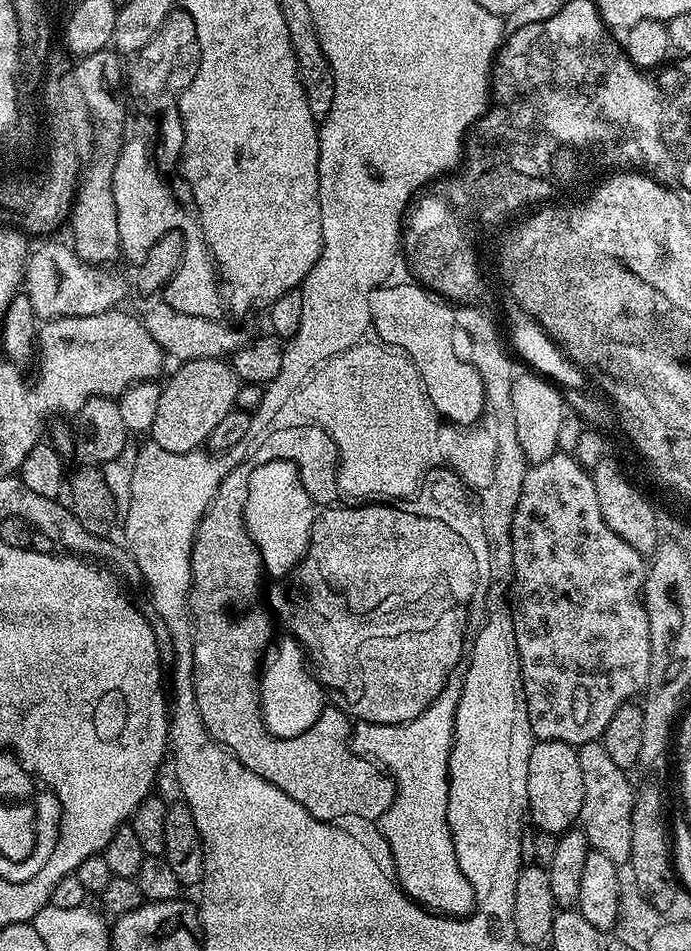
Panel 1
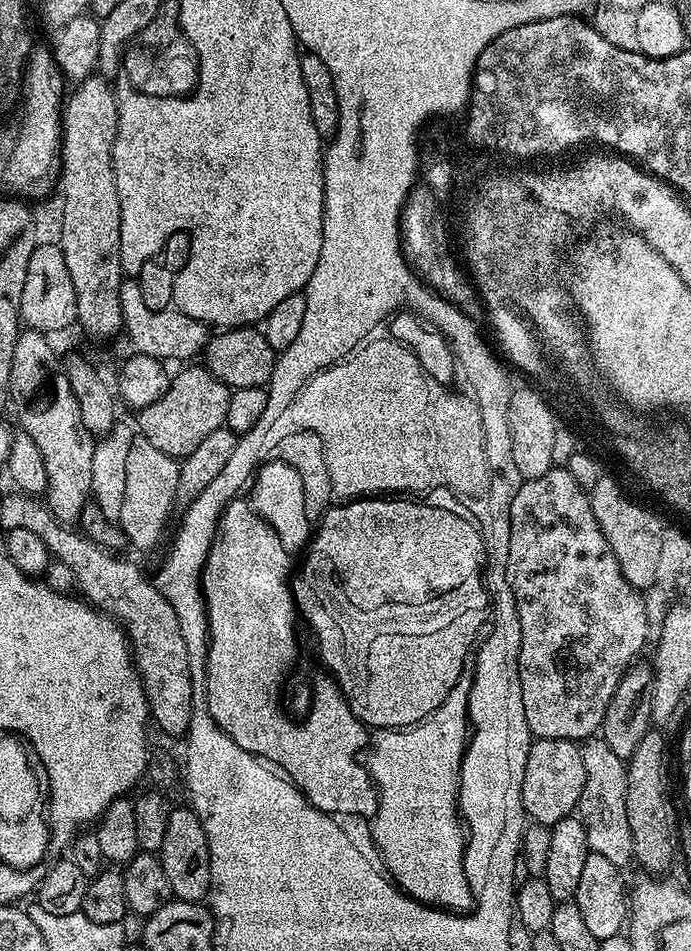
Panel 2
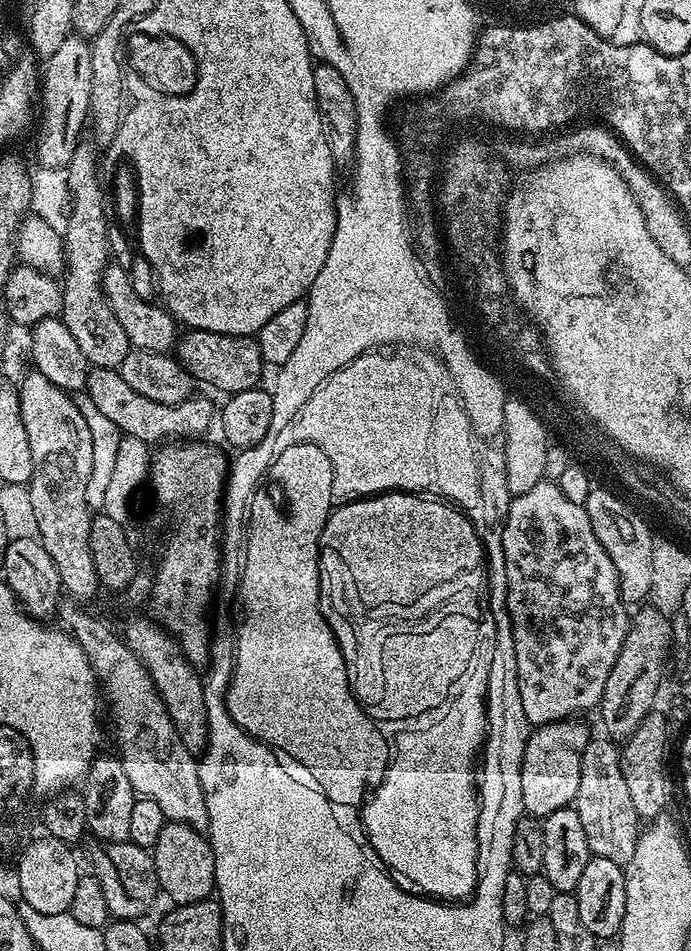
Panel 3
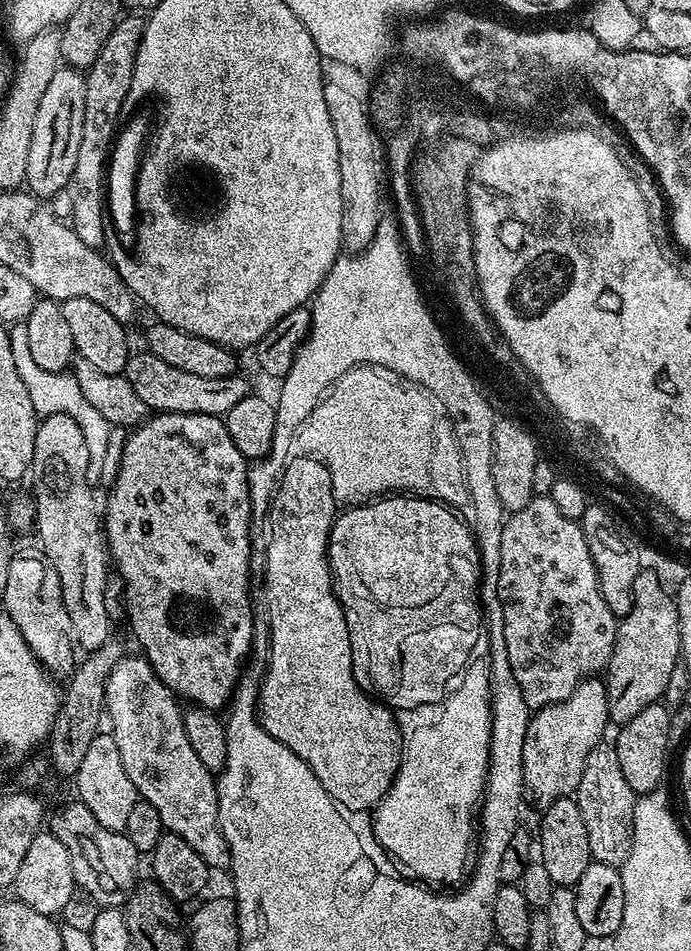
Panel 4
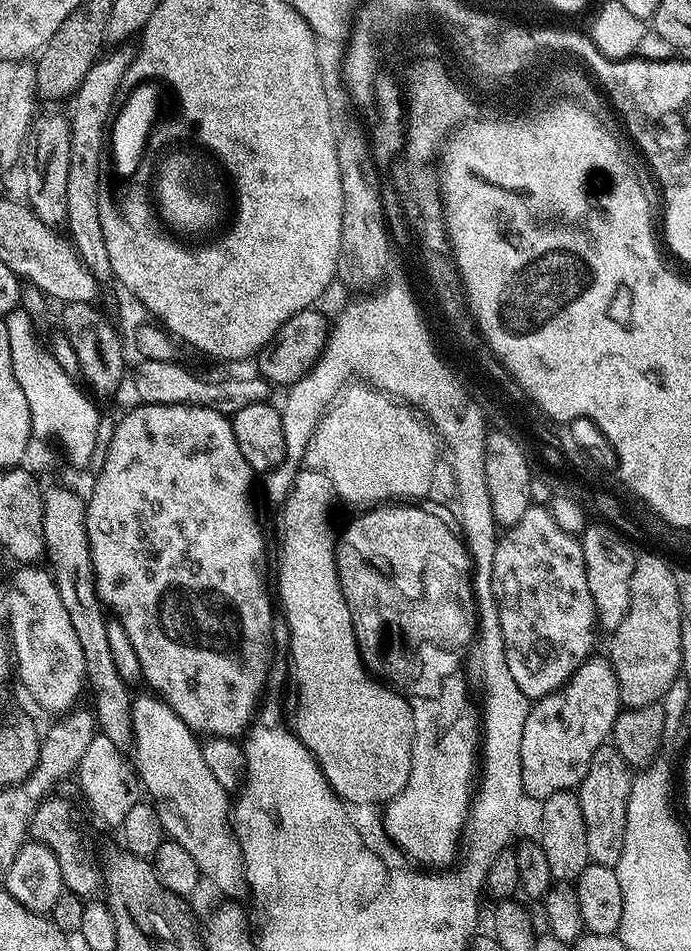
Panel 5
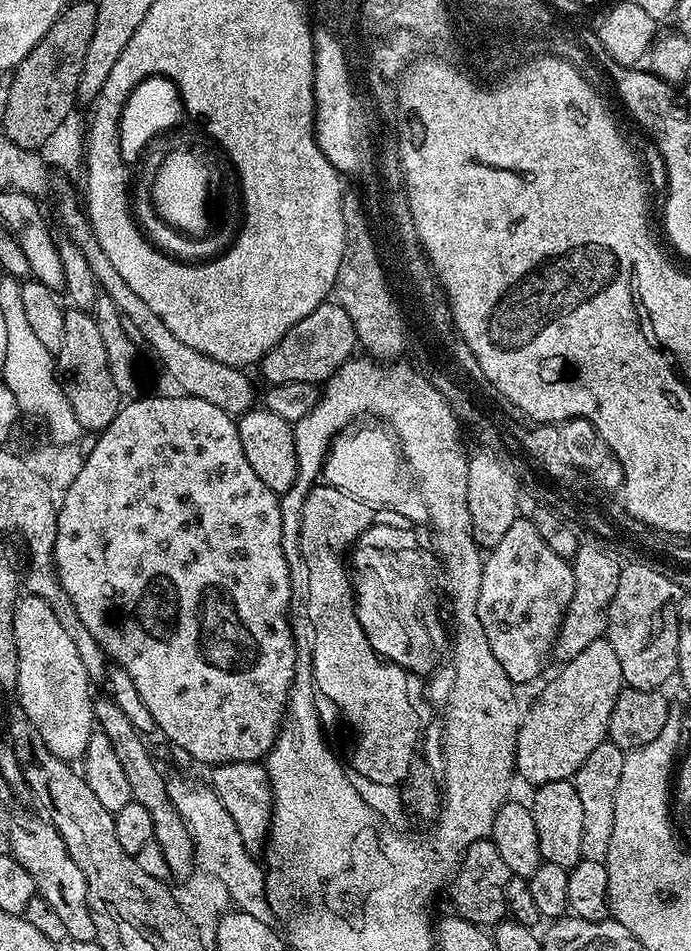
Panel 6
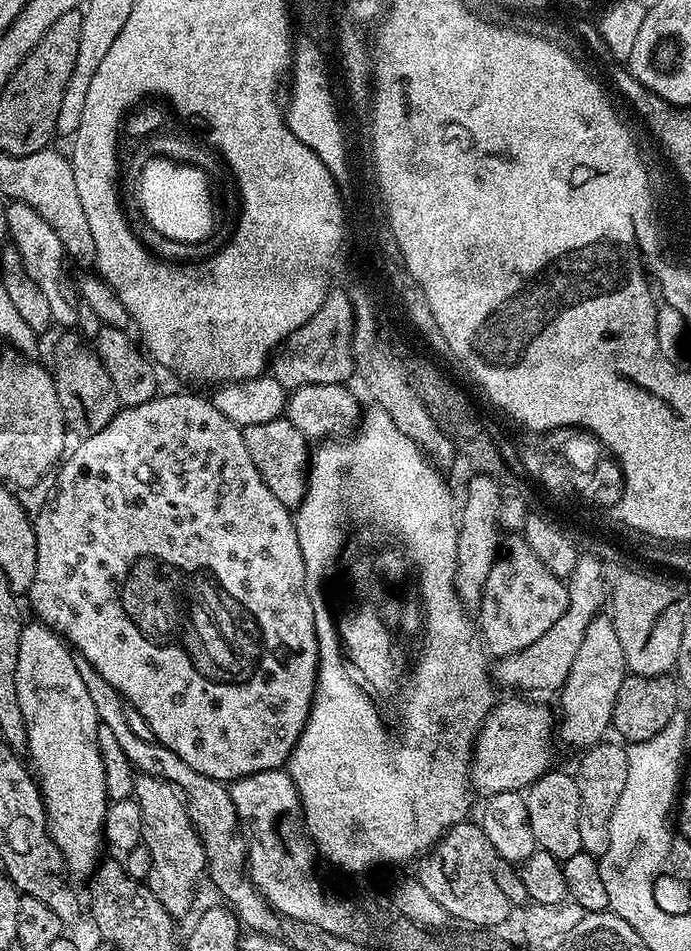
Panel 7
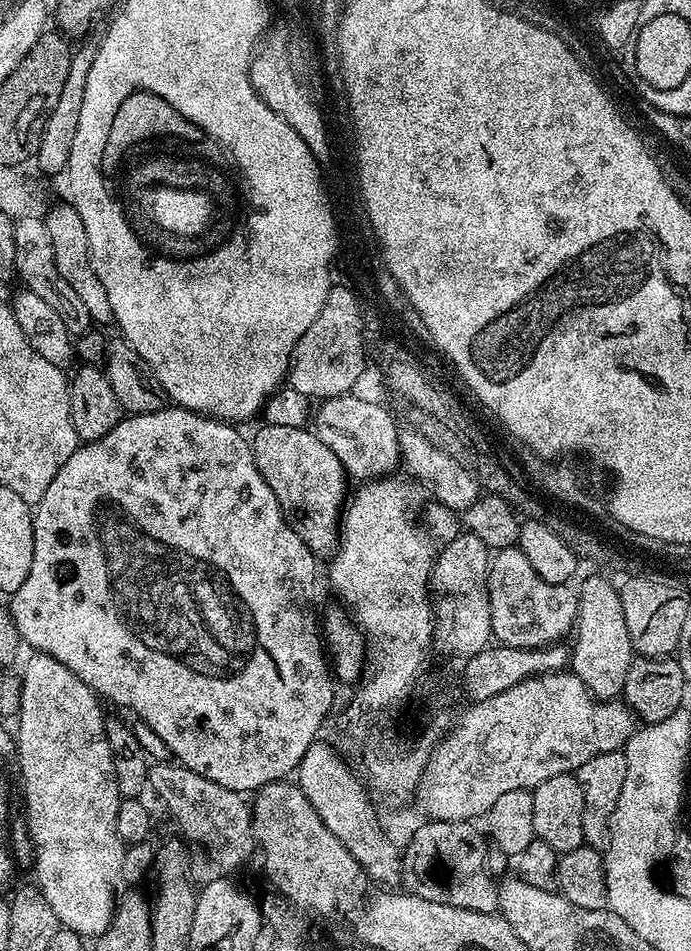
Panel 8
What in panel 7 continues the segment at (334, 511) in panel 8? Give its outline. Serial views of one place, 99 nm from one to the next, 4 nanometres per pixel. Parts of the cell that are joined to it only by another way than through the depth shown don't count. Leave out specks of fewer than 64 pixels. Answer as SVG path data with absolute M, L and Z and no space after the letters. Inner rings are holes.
M281 418L274 422L261 422L259 426L243 429L243 433L246 450L250 450L250 458L254 458L254 466L258 466L258 474L262 474L262 482L266 482L266 486L270 486L270 490L274 493L274 498L278 498L278 502L282 502L290 510L299 508L301 502L304 501L304 493L308 491L306 473L310 468L309 441L298 430L294 430L294 426L287 418Z

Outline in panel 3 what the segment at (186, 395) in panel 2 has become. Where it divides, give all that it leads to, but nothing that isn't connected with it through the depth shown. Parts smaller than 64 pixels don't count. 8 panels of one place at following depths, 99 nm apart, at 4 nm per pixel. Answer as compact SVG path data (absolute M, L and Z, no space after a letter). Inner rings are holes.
M92 368L88 373L86 395L105 418L110 418L114 426L125 436L133 436L149 446L161 442L180 442L185 438L200 438L204 431L214 424L214 408L206 397L194 394L177 404L150 402L142 394L137 394L125 380L120 371L114 368Z

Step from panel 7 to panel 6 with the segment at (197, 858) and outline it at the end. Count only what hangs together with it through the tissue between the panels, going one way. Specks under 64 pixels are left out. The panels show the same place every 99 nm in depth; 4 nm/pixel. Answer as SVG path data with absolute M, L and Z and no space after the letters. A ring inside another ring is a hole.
M110 698L97 699L92 706L95 727L114 745L114 754L118 758L122 770L126 770L126 778L130 782L130 794L142 806L146 806L146 811L150 813L150 818L154 821L153 841L166 854L169 873L176 878L184 878L193 871L196 859L195 847L191 842L190 833L186 828L186 823L179 817L178 810L170 800L168 793L168 780L160 773L160 768L156 765L156 760L152 757L152 752L148 749L145 737L126 719L126 714L122 714L121 707L117 706Z

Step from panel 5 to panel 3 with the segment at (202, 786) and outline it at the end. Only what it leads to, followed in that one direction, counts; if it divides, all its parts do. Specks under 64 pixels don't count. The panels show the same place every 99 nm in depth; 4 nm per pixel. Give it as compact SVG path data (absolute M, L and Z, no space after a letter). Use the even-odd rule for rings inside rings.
M66 598L61 601L57 608L57 619L59 623L71 632L91 668L95 670L97 681L102 687L106 700L112 703L112 712L116 718L116 740L118 742L118 755L123 764L126 778L137 792L139 797L152 800L161 807L165 819L170 822L182 821L191 828L205 831L208 826L208 815L206 814L205 795L202 794L201 779L198 778L198 760L195 753L190 752L178 737L178 732L166 711L165 703L157 694L157 688L145 670L143 662L137 658L128 645L123 641L121 635L116 633L102 620L88 614L77 601Z

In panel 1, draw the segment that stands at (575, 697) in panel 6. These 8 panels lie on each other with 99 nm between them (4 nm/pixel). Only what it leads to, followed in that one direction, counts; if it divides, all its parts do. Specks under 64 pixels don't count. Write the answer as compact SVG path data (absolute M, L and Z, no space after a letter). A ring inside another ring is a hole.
M557 740L533 743L530 762L526 766L526 783L530 820L539 831L563 834L579 821L584 779L582 766L578 766L578 751L573 745Z

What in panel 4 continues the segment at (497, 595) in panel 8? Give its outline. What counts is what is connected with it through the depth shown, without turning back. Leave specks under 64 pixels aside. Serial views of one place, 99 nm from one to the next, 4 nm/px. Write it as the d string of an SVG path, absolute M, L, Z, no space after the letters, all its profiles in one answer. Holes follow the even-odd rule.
M533 495L522 510L505 519L498 594L504 603L504 633L510 670L514 670L518 686L522 686L522 698L526 698L529 709L545 708L570 698L582 680L607 669L614 650L618 616L612 613L615 612L613 605L606 602L600 589L600 579L594 558L590 558L590 546L586 546L584 529L577 521L566 518L549 496Z

